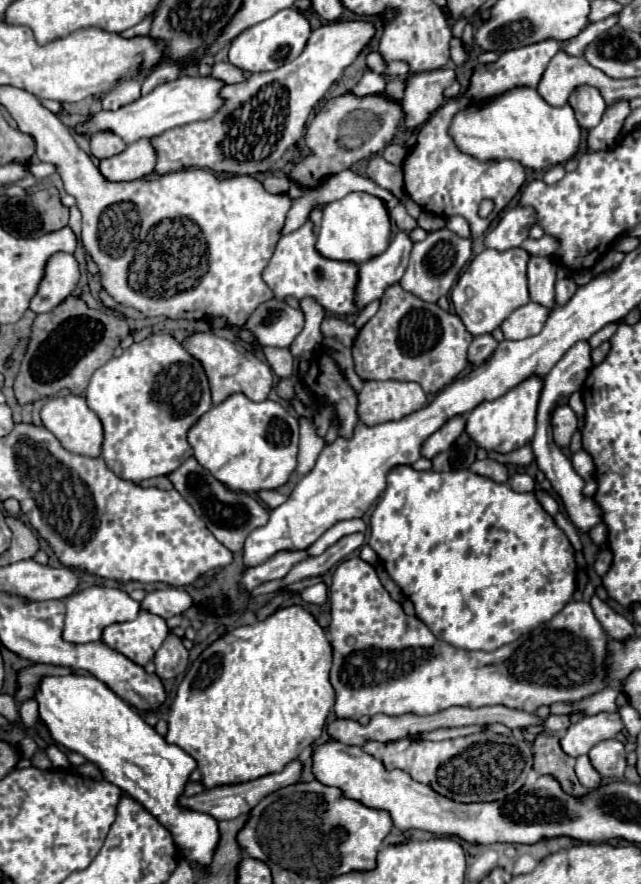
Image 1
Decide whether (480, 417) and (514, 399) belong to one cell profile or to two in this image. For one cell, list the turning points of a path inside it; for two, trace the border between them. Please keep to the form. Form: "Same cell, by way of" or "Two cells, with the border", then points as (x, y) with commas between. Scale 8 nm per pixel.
Same cell, by way of (478, 414), (483, 411), (489, 422)

